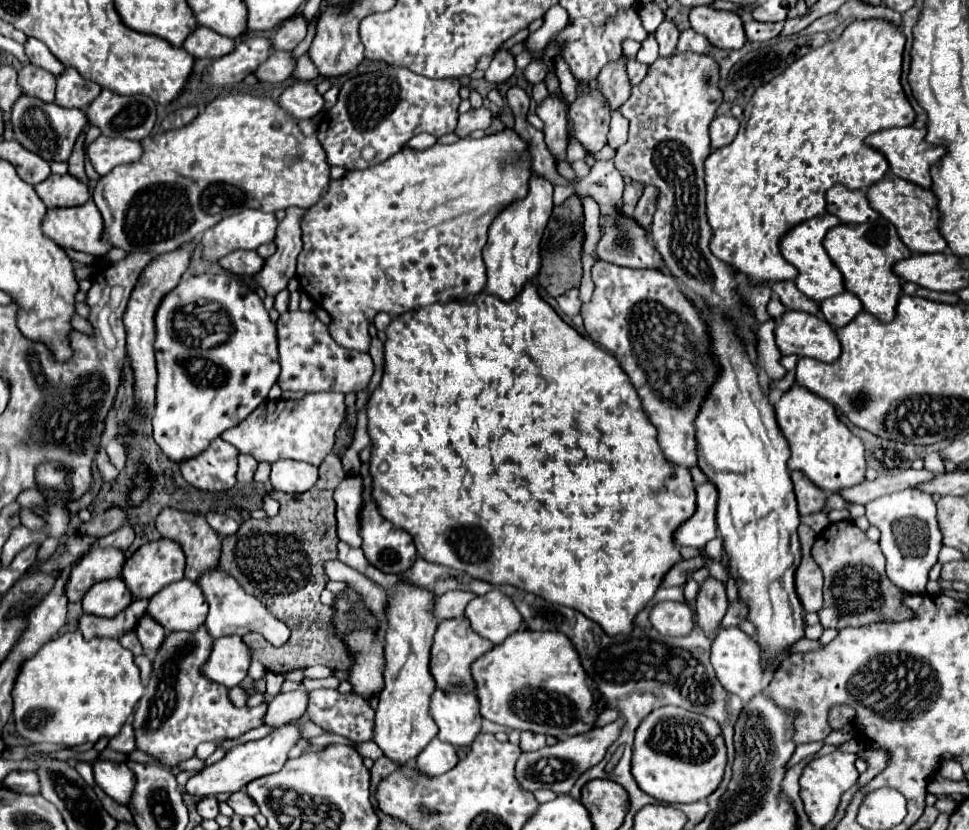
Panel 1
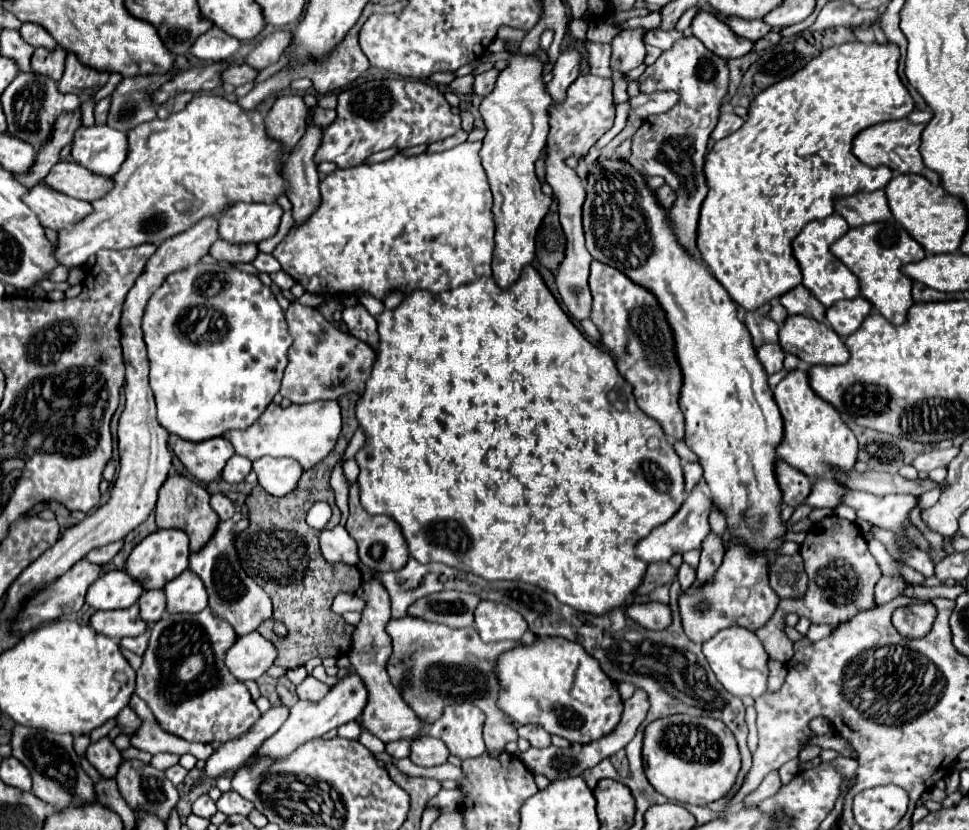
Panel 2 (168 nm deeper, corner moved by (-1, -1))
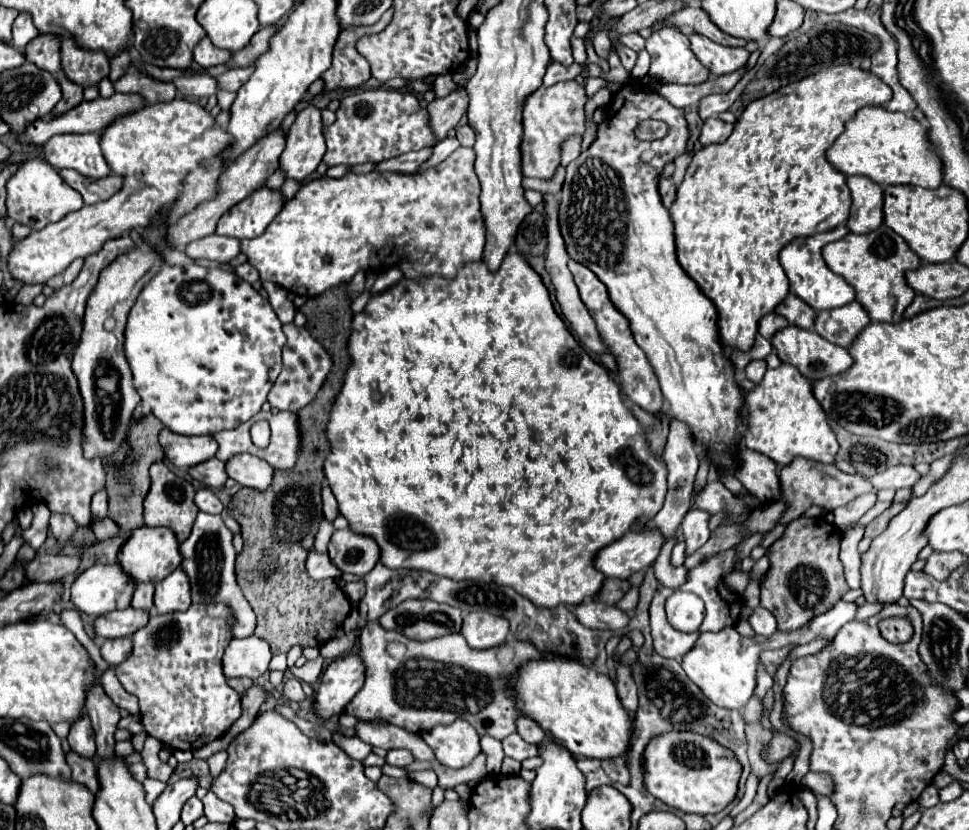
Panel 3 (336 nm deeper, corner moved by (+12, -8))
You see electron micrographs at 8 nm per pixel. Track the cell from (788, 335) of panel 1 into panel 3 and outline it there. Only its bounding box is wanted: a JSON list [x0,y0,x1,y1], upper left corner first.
[771,325,853,381]

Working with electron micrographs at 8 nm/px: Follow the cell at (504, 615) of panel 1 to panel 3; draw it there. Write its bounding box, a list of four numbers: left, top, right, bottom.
[461,611,509,649]

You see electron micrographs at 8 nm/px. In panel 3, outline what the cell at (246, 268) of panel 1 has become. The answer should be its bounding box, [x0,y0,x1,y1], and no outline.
[185,235,241,263]

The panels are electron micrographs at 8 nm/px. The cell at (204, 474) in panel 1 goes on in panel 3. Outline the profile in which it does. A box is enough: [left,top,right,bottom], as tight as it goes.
[159,429,217,469]

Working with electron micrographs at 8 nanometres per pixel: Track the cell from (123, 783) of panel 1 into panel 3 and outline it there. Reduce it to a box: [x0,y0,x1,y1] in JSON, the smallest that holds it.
[67,717,95,757]

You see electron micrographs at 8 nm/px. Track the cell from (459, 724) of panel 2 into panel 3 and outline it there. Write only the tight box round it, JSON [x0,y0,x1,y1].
[421,719,481,769]

